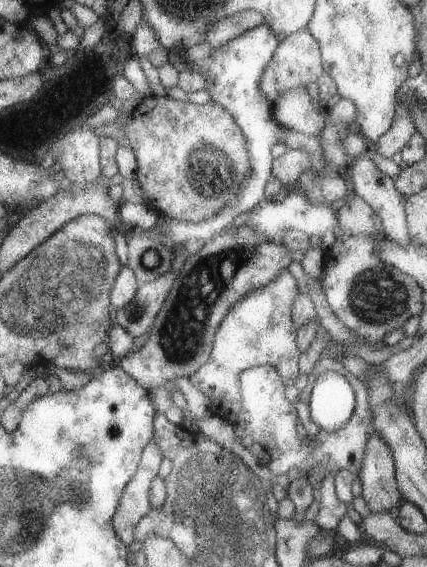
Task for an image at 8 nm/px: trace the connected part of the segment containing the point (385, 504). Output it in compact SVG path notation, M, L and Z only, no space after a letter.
M373 431L357 475L362 482L362 497L372 513L396 510L402 496L397 488L394 458L387 443Z

